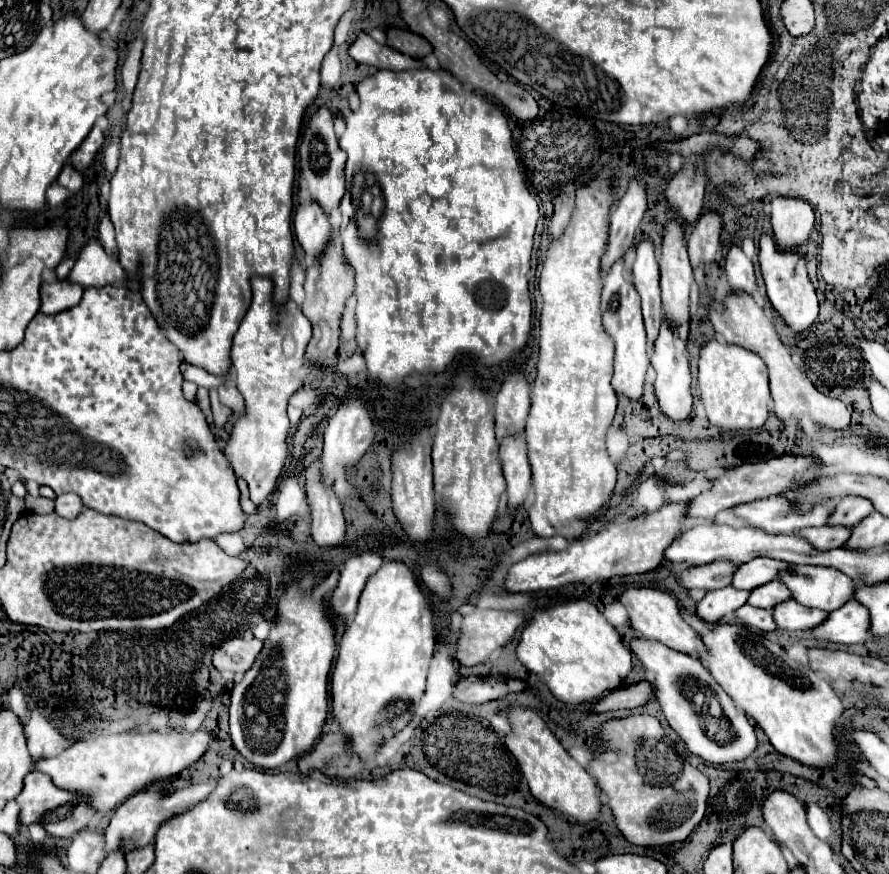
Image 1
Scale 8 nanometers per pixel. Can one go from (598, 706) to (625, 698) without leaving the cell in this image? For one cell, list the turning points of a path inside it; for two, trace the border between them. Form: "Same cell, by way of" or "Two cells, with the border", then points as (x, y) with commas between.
Same cell, by way of (612, 700)

